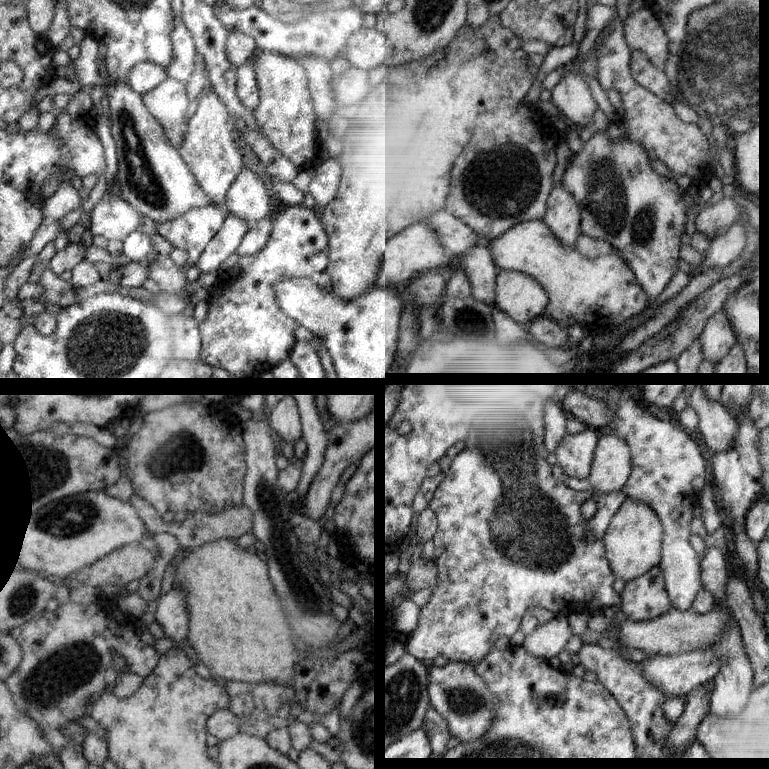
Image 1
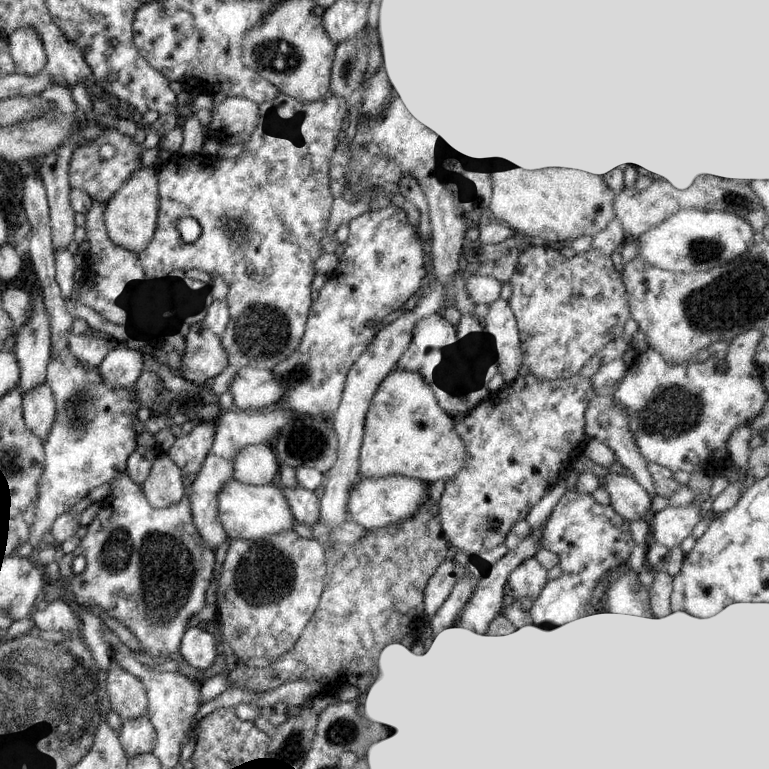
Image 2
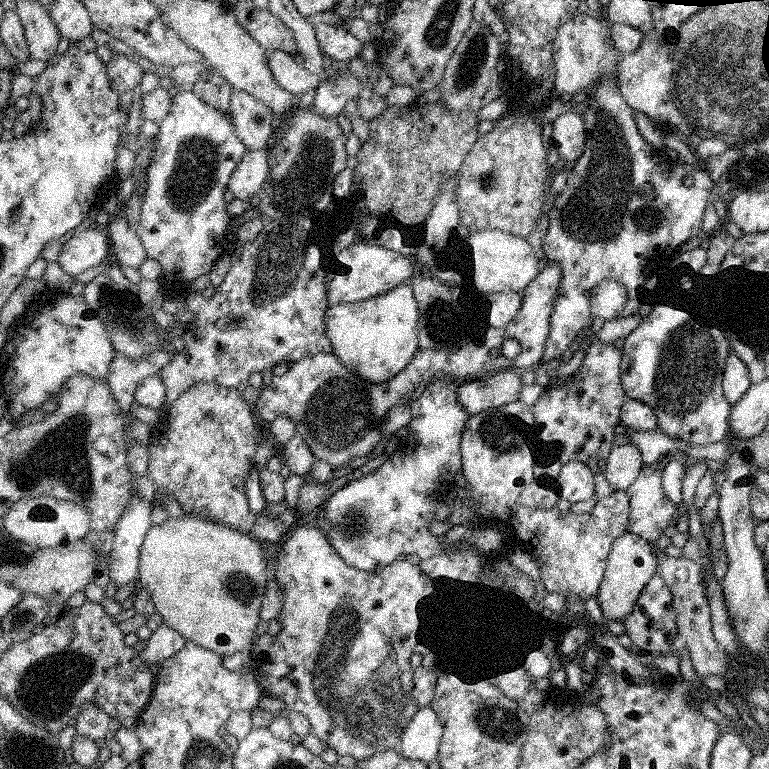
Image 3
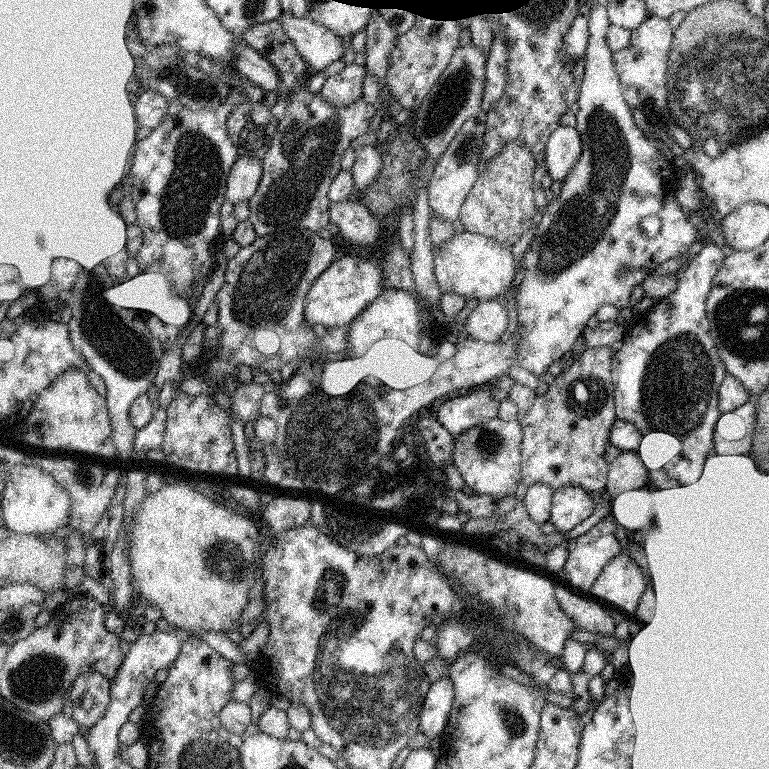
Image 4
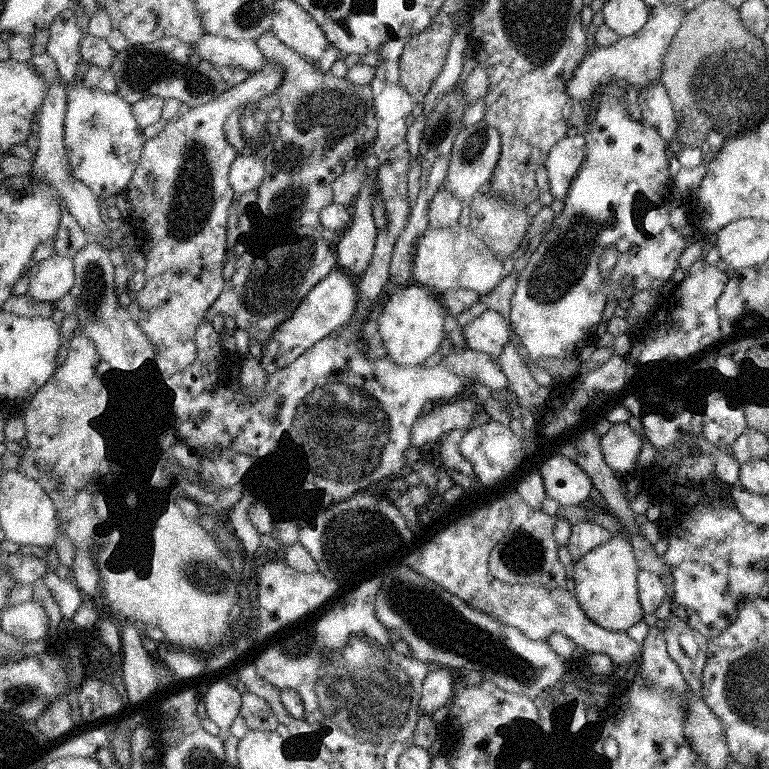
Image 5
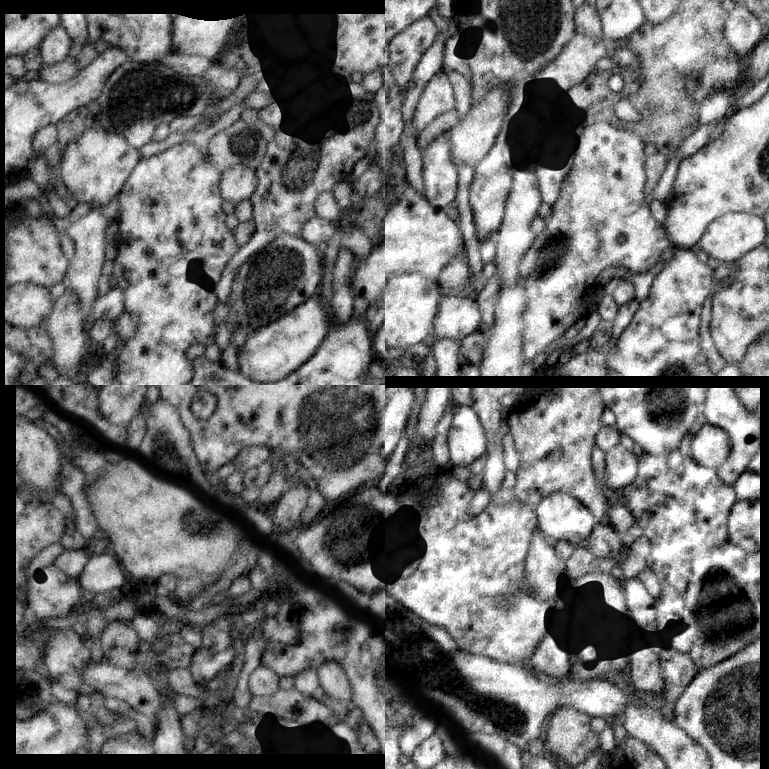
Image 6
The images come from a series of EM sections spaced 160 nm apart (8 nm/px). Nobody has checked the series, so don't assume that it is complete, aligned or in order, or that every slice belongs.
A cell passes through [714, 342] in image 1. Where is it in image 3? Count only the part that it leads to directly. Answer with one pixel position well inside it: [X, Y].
[736, 383]

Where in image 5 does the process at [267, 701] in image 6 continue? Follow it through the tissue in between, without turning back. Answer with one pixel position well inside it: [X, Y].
[256, 711]

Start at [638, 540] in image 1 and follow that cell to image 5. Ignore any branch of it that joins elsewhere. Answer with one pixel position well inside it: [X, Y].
[607, 583]

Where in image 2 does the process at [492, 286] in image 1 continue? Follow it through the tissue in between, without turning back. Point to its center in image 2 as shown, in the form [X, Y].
[303, 504]

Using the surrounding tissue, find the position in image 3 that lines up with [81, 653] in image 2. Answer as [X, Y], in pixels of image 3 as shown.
[695, 124]

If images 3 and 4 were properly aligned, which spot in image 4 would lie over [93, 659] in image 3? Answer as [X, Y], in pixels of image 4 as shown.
[95, 653]

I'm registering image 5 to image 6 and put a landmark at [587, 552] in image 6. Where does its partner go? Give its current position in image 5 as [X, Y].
[592, 525]

